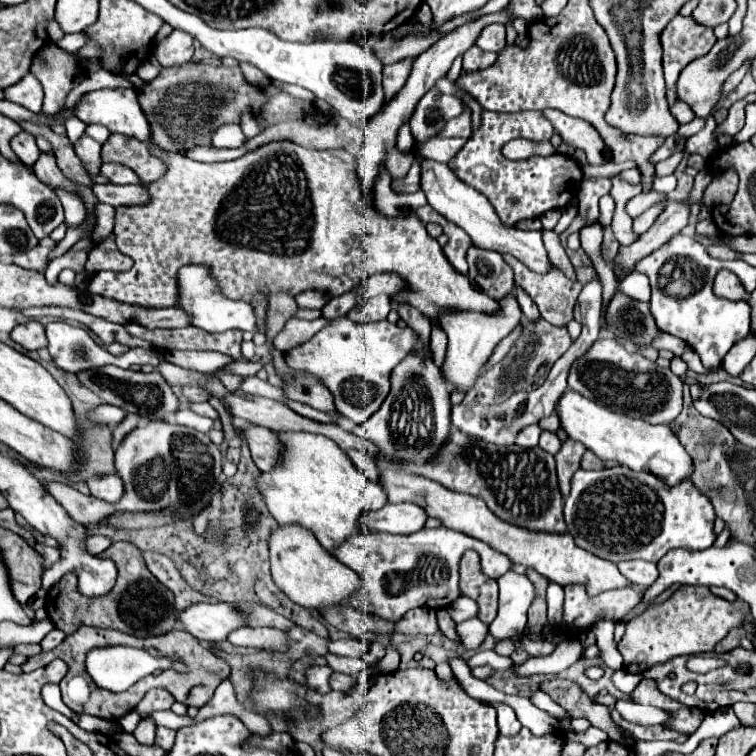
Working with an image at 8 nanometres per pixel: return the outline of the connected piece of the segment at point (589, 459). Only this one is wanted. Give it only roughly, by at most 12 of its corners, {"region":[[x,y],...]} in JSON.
{"region":[[585,451],[583,469],[613,467],[613,461],[601,461],[595,453]]}

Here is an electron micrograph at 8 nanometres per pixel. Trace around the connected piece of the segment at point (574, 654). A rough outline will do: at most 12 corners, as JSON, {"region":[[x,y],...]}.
{"region":[[579,639],[563,641],[547,657],[529,657],[515,675],[561,673],[583,655]]}

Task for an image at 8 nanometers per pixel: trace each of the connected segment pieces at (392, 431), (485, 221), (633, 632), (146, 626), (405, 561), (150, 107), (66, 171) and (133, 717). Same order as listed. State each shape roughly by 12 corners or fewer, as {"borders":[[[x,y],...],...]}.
{"borders":[[[427,353],[391,371],[353,429],[387,459],[425,463],[449,435],[449,385]],[[425,159],[429,205],[475,247],[551,269],[543,231],[505,227],[489,199]],[[679,587],[627,621],[629,673],[713,651],[743,601]],[[117,541],[105,597],[83,597],[73,573],[49,591],[45,611],[71,635],[79,625],[155,637],[175,629],[173,593],[141,549]],[[447,527],[359,533],[333,555],[363,581],[349,605],[397,623],[459,597],[457,561],[511,561]],[[185,63],[139,91],[153,143],[211,145],[265,93],[239,67]],[[23,121],[23,130],[48,140],[61,173],[77,187],[91,177],[71,142],[45,125]],[[135,710],[118,720],[123,730],[133,733],[141,718]]]}

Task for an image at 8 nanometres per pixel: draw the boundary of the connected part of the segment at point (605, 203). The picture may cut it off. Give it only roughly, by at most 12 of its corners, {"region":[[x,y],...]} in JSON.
{"region":[[611,195],[599,201],[600,224],[611,224],[615,201]]}

